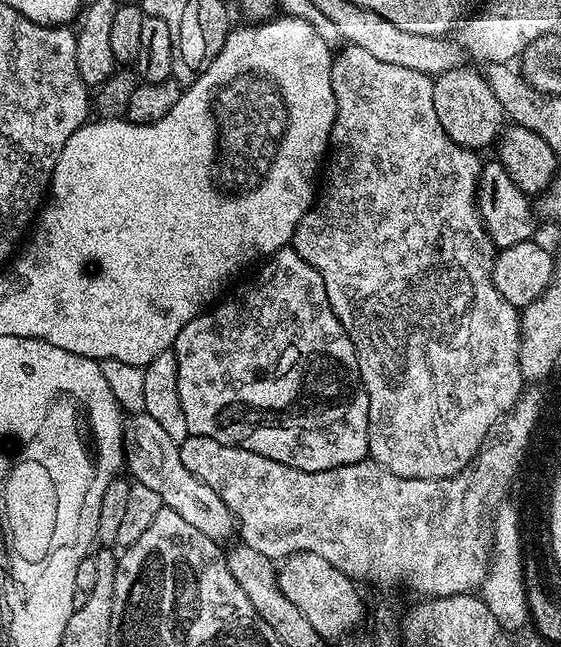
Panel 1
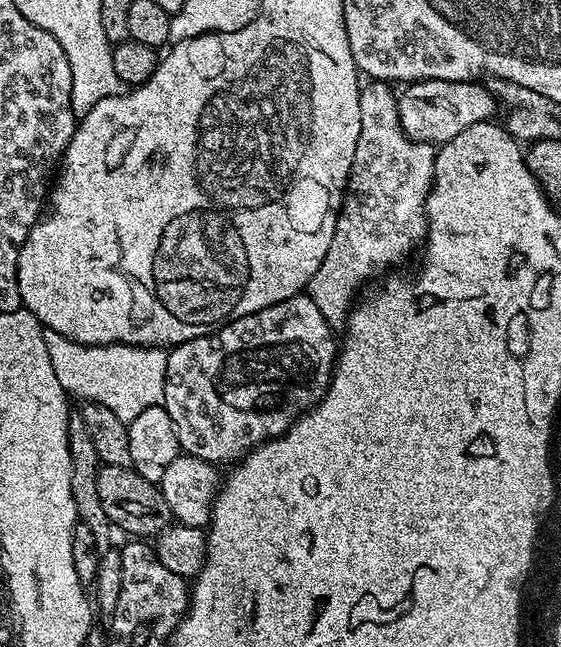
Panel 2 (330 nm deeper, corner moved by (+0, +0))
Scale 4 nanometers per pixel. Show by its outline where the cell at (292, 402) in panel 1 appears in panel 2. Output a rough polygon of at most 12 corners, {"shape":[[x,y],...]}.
{"shape":[[307,294],[168,352],[181,453],[223,466],[328,392]]}

